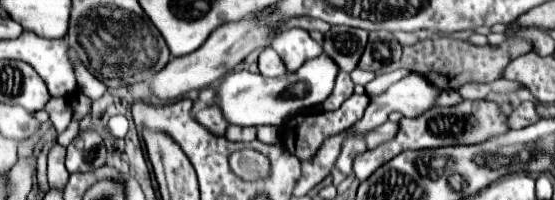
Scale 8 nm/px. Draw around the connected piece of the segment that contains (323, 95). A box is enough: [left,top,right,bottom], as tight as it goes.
[217,53,337,125]

